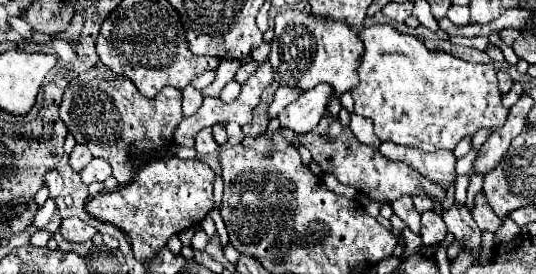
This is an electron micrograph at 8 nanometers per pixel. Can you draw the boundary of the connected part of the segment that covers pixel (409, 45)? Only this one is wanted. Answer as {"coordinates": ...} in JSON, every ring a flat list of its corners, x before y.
{"coordinates":[[375,24,359,32,363,40,365,54,359,62,359,86,351,90,355,100,355,114,371,118,375,126,375,136,381,142,395,142,405,146,415,146,421,150,453,150,463,138,473,136,479,128,489,128,495,132,505,124,509,110,501,104,501,92,497,88,495,68,491,64,465,62,443,50,427,50,423,42,415,36,401,34,389,24]]}

